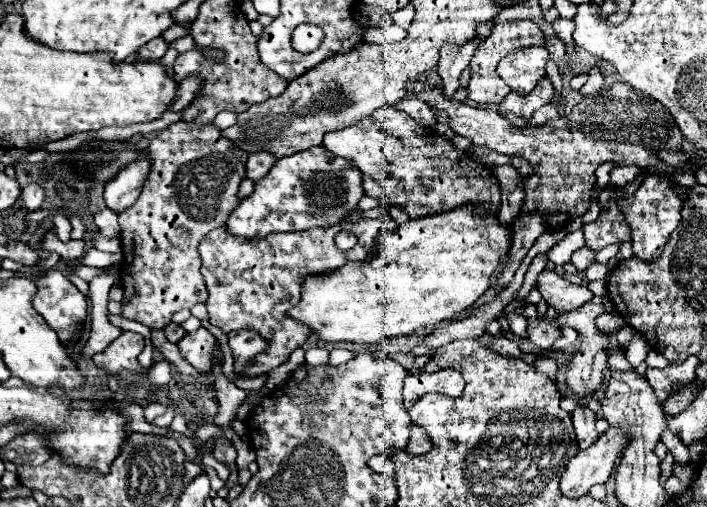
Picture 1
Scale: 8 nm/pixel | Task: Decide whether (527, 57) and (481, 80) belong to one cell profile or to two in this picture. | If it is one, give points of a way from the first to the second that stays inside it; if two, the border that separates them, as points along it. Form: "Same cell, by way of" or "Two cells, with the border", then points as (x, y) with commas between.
Two cells, with the border (511, 91), (507, 81), (503, 81), (497, 73), (500, 60), (523, 47), (545, 47)

